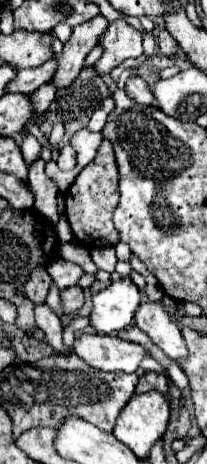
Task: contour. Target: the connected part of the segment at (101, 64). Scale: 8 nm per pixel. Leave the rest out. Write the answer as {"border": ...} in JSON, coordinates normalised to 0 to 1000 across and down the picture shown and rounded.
{"border":[[[599,41],[551,45],[493,75],[483,93],[502,97],[502,119],[444,144],[464,157],[531,157],[589,131],[686,119],[686,71],[618,54]]]}

